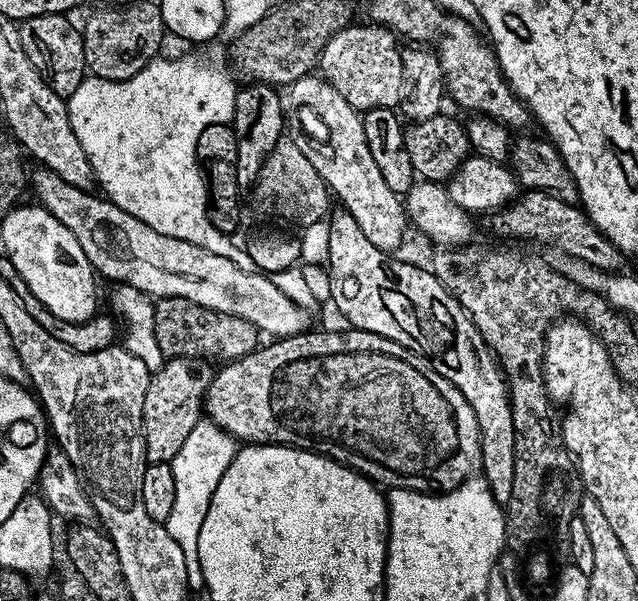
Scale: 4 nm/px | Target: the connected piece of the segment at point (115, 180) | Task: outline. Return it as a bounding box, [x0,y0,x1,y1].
[66,56,238,260]

